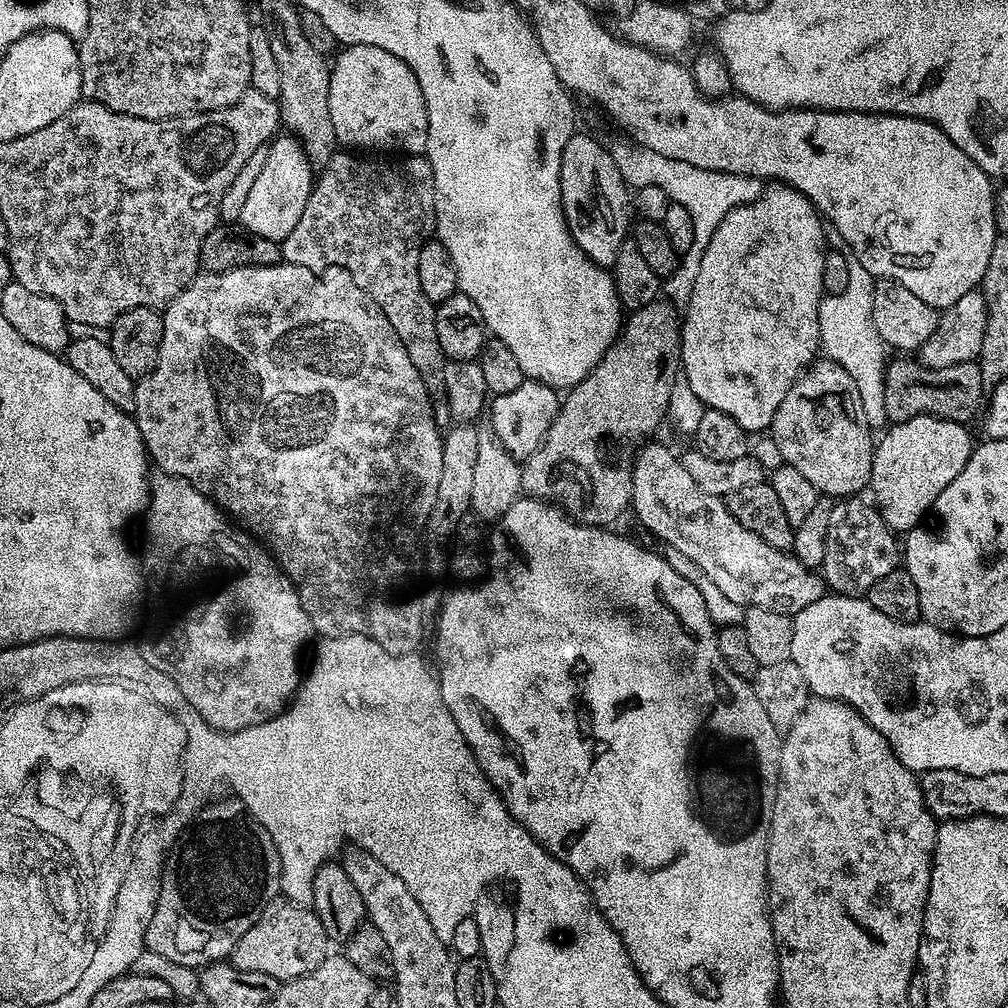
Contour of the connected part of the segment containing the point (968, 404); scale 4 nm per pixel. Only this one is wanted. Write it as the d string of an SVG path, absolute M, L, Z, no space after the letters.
M900 358L885 367L885 414L892 424L901 424L915 416L937 416L950 422L967 425L980 408L980 399L985 399L986 389L982 384L982 374L976 362L951 364L945 368L926 368L916 358Z

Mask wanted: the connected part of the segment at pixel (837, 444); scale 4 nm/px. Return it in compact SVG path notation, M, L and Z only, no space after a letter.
M827 358L817 359L808 365L800 377L790 386L786 398L782 398L782 406L772 419L770 435L778 442L778 450L785 464L794 466L798 474L803 474L816 488L817 493L828 498L852 498L869 487L872 478L872 449L874 432L864 420L864 406L859 397L858 388L850 378L850 374Z

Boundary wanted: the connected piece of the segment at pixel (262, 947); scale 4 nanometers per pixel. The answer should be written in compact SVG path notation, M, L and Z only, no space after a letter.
M277 898L269 902L266 910L262 910L258 922L254 926L250 926L250 930L246 930L246 934L242 934L242 938L234 946L230 962L238 970L250 970L254 974L270 974L270 978L274 978L278 982L287 982L297 980L299 976L305 976L307 972L317 968L330 955L328 947L330 947L328 936L324 933L322 922L311 907Z

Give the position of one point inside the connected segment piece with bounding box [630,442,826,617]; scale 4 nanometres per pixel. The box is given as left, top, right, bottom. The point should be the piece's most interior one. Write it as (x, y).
(670, 505)

